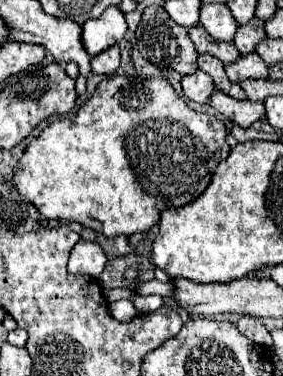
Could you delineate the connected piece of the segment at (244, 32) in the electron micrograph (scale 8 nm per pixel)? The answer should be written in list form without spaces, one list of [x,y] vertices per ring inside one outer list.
[[[253,17],[247,25],[239,27],[237,33],[235,33],[235,47],[239,49],[241,55],[247,55],[247,53],[253,53],[255,51],[255,45],[265,37],[265,29],[263,29],[263,21]]]

